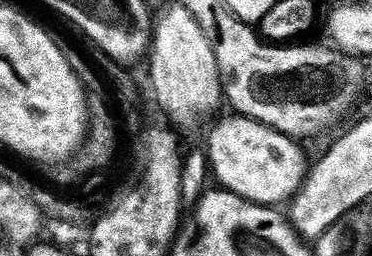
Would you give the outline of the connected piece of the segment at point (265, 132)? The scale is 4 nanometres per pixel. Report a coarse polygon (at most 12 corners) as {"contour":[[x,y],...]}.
{"contour":[[233,116],[210,138],[223,190],[281,207],[308,177],[289,134]]}

